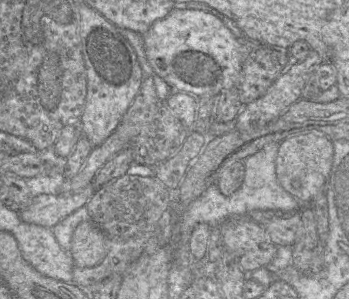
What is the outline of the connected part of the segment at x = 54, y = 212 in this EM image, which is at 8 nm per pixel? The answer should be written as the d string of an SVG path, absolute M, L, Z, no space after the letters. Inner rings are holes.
M91 183L82 190L70 193L37 195L29 206L17 212L26 223L52 228L77 209L86 206L97 189Z

